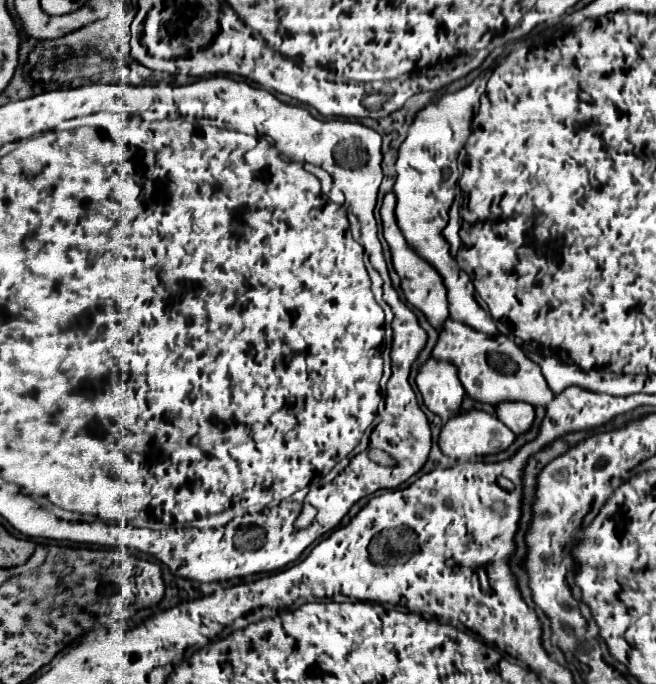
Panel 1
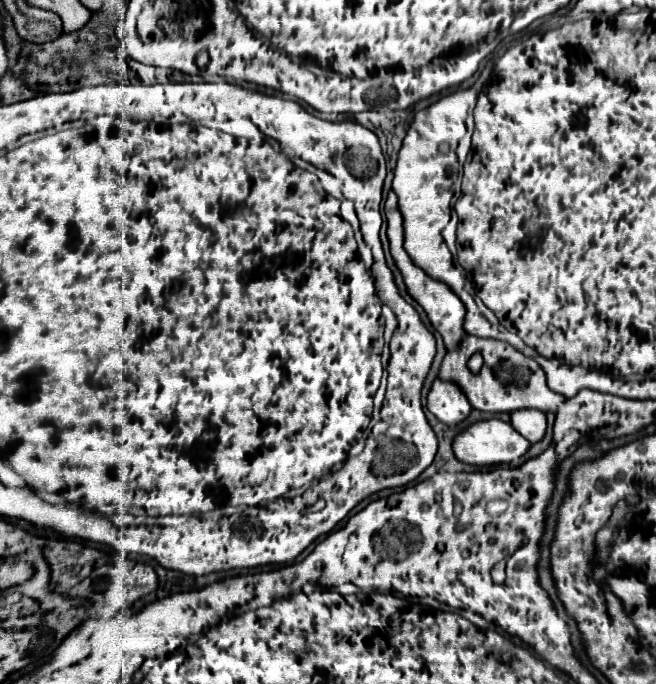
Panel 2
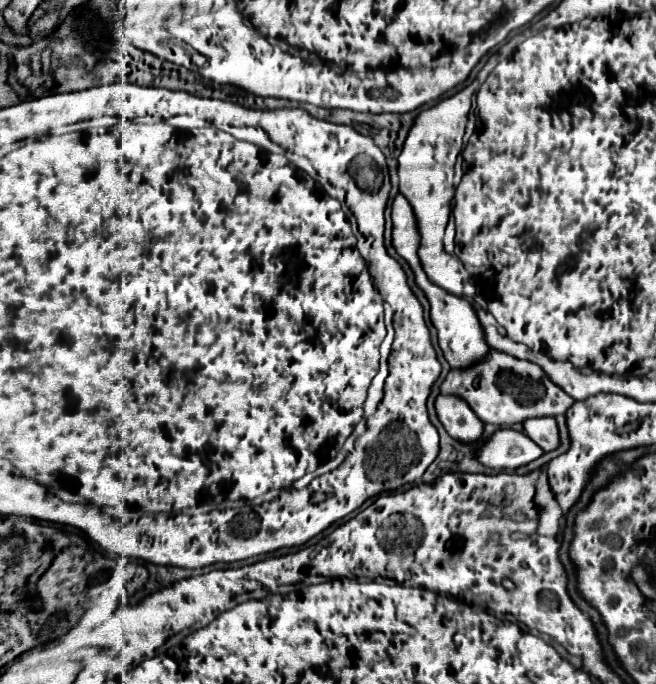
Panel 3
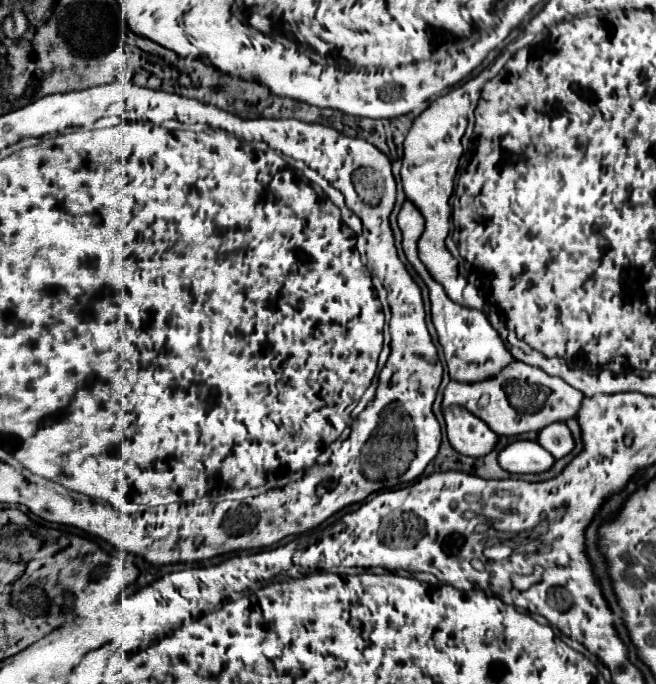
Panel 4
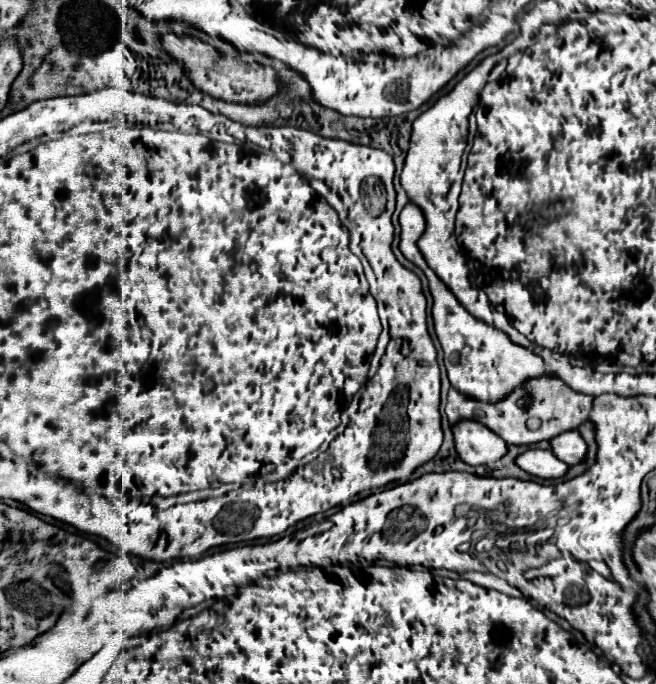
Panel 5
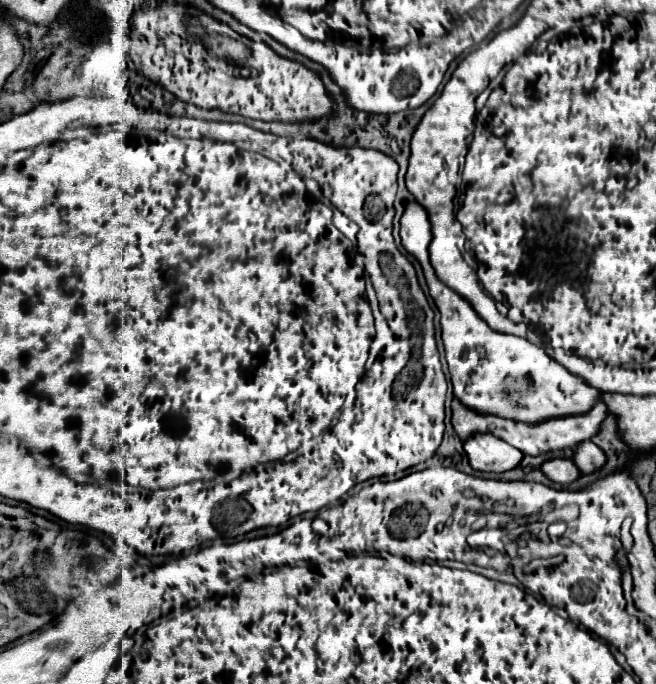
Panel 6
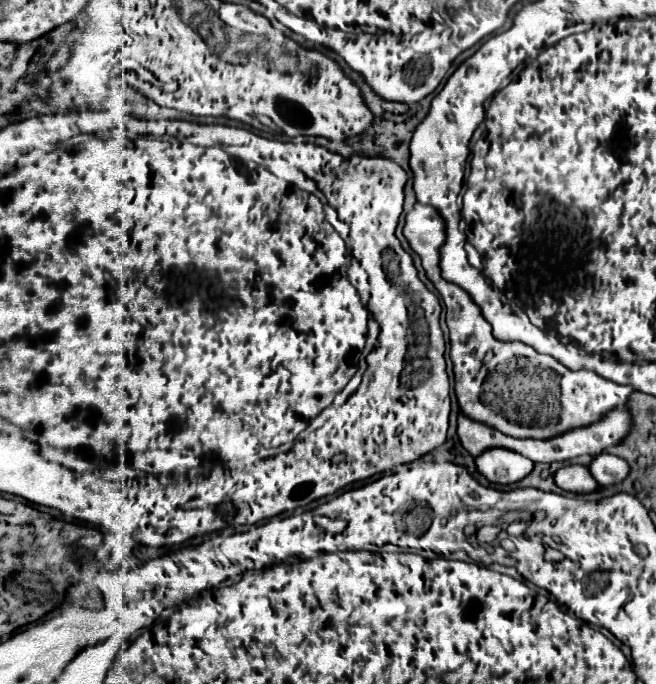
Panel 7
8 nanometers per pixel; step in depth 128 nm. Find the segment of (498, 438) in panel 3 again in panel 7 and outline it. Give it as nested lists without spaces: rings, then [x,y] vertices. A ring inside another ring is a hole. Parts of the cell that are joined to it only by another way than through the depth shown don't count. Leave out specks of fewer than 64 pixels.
[[[572,464],[572,466],[564,466],[556,472],[554,476],[556,484],[572,494],[592,494],[596,492],[600,486],[594,480],[594,476],[590,474],[588,468],[580,466],[580,464]]]

